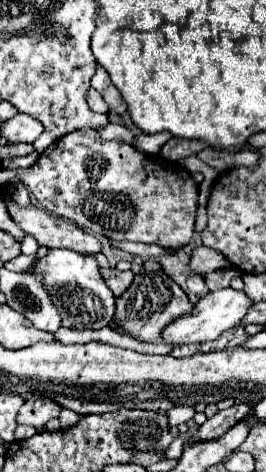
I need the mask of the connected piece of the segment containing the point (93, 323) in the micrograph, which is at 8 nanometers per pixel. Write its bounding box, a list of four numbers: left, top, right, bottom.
[38,249,116,329]

